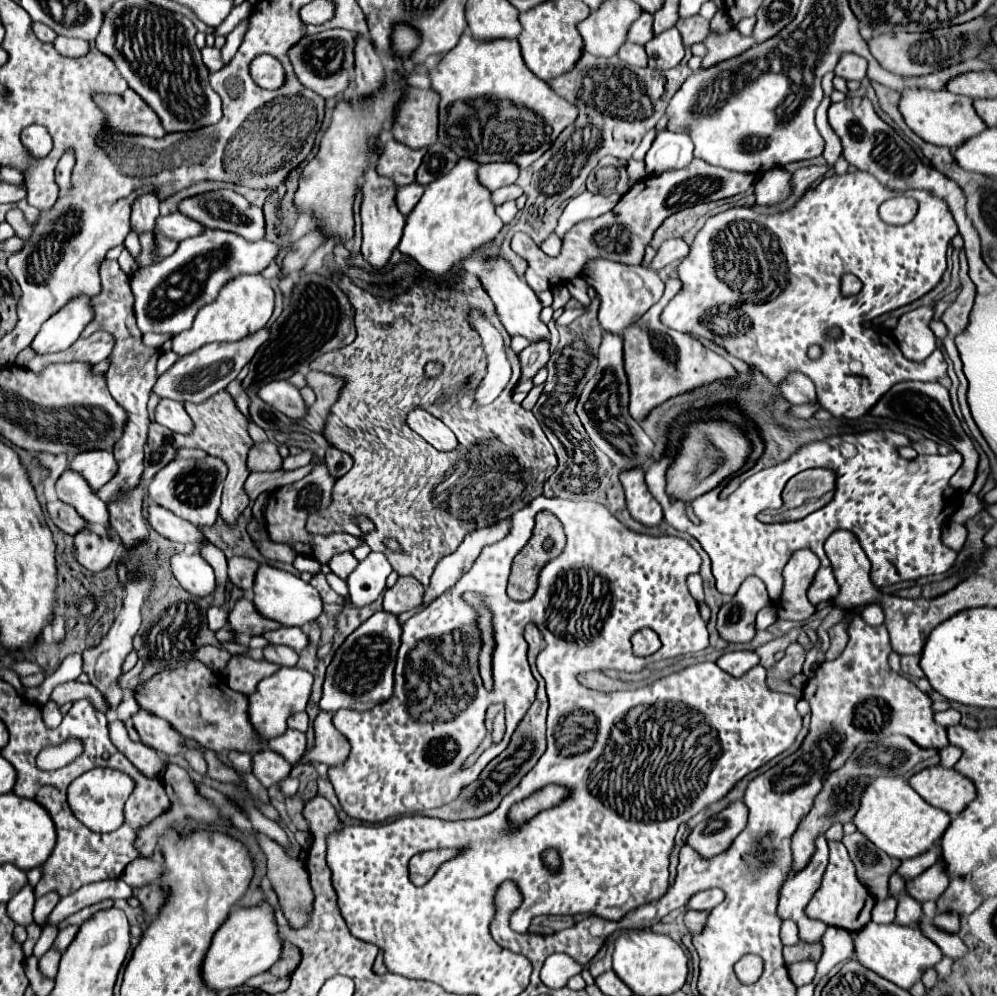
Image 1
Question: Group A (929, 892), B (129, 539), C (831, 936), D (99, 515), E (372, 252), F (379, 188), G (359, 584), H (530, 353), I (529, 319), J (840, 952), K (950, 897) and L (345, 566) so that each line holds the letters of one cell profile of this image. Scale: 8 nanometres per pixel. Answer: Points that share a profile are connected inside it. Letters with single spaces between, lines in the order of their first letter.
A
B
C J
D
E F
G
H
I
K
L

